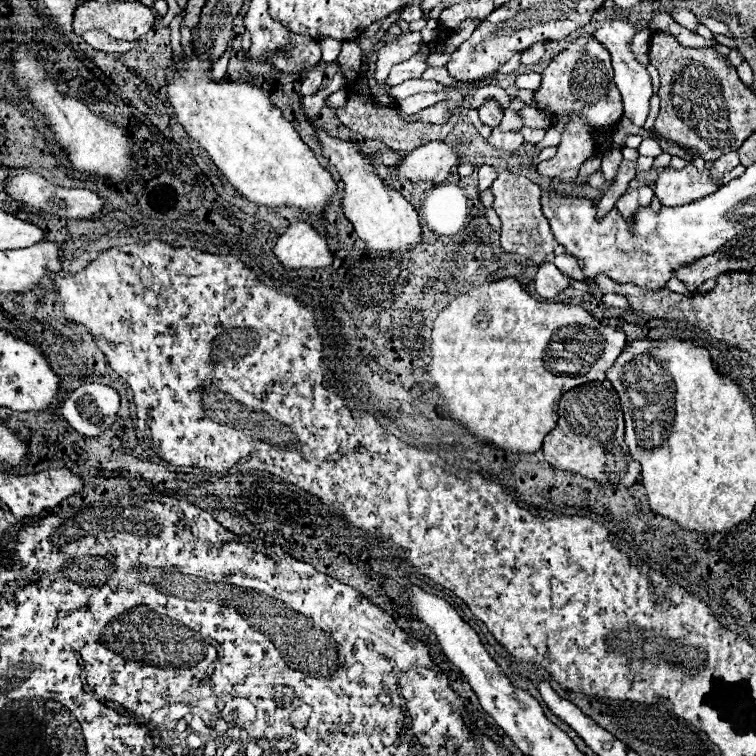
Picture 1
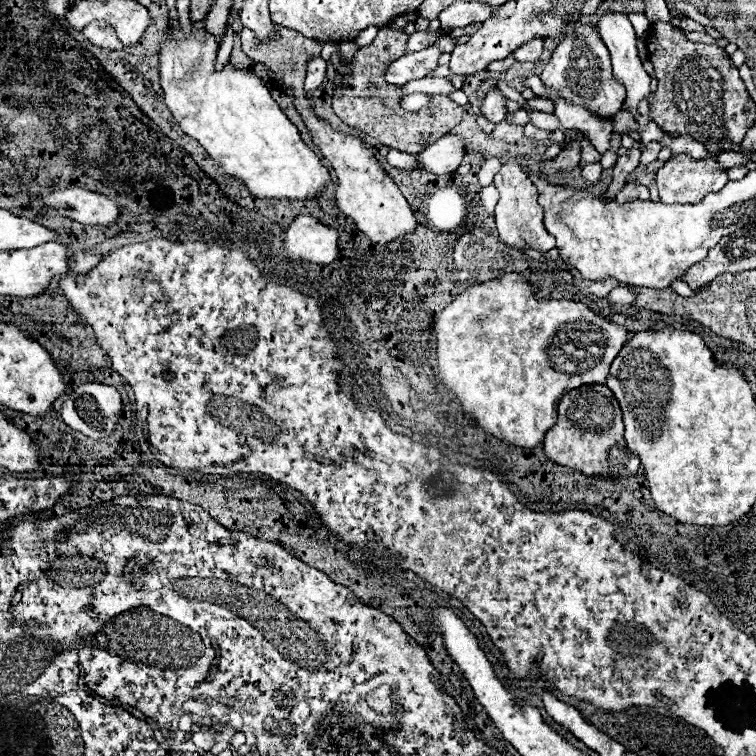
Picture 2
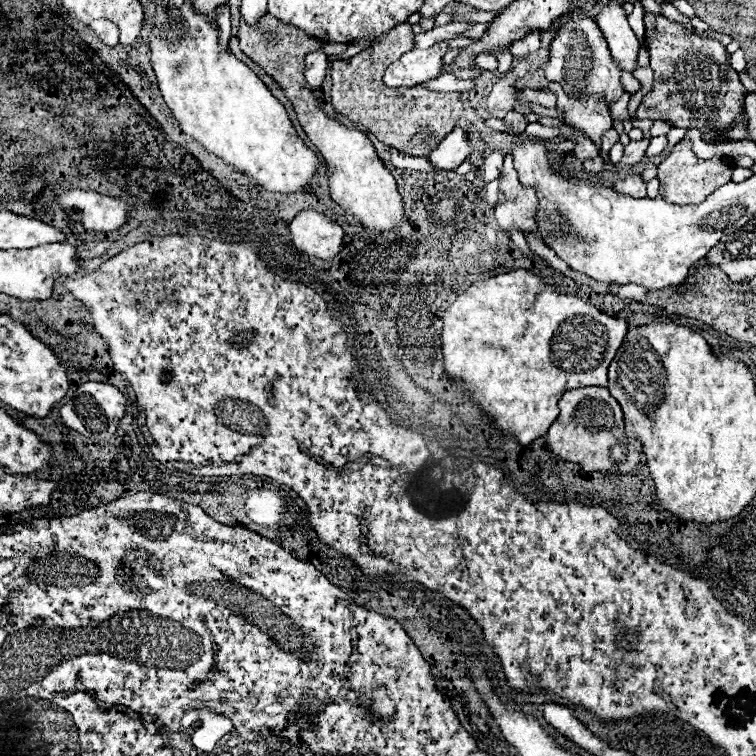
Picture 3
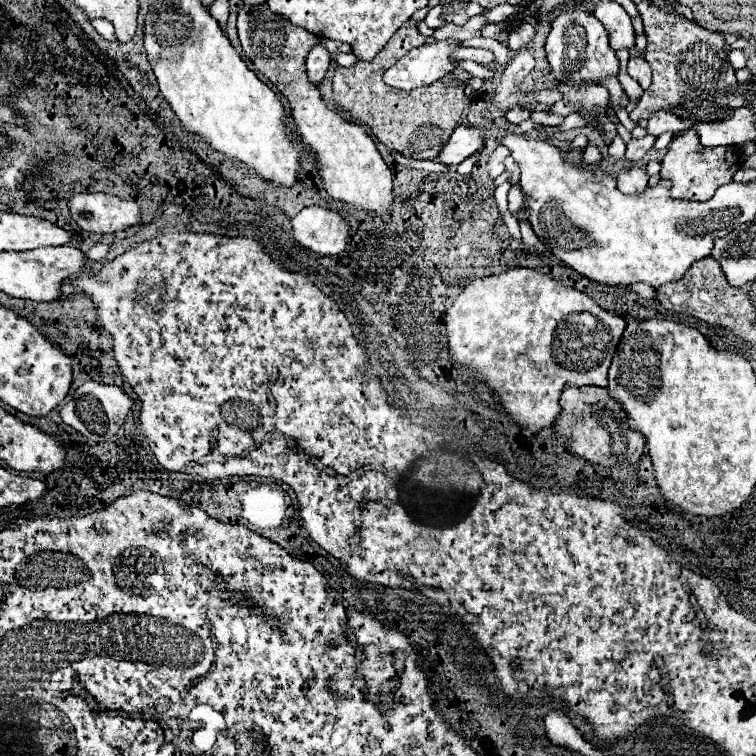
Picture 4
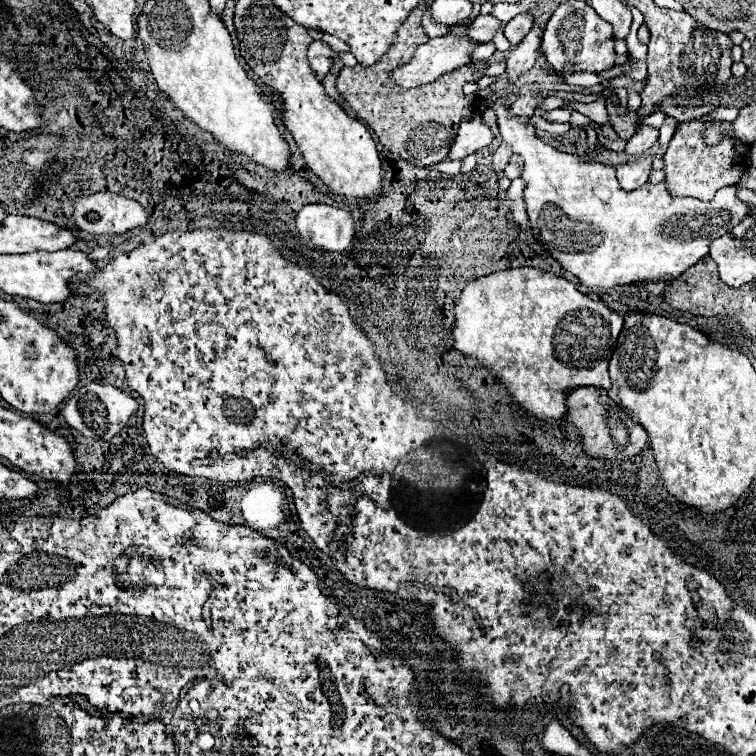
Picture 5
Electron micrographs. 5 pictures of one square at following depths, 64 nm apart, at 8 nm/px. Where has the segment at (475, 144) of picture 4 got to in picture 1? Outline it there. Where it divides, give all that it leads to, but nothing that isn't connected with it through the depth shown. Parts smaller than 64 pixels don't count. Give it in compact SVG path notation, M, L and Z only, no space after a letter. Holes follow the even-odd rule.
M430 142L414 148L404 154L402 160L394 166L394 174L398 180L410 182L434 182L440 184L448 178L452 168L458 166L458 156L446 142Z

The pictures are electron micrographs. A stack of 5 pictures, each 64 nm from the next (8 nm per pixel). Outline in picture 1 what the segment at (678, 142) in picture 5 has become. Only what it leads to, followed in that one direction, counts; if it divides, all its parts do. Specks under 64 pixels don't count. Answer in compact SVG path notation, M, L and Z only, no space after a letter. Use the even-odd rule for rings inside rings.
M706 162L706 170L700 174L696 172L694 164L688 164L682 170L664 168L654 186L654 192L660 198L662 206L688 204L716 192L722 184L714 184L710 180L710 166L712 164Z

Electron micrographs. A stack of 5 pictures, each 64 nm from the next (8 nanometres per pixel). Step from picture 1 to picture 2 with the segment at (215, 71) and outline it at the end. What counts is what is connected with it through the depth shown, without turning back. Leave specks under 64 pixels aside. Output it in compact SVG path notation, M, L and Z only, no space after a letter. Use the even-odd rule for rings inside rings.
M228 24L217 53L216 70L221 70L229 62L233 49L234 35L234 31Z

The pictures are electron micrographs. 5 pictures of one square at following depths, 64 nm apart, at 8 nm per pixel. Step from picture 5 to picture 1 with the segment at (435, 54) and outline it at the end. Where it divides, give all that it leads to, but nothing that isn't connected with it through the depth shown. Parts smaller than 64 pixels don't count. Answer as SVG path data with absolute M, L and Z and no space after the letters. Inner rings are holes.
M414 54L410 60L392 66L386 84L388 84L388 86L398 86L398 84L402 84L402 82L406 82L406 80L420 78L422 72L428 68L428 66L426 66L426 58L428 58L428 56L430 56L430 54Z

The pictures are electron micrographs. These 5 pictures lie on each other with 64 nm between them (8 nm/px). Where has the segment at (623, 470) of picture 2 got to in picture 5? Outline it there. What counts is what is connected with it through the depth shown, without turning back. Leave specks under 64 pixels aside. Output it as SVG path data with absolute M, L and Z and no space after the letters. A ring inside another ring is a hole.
M580 386L566 396L566 406L568 406L568 412L564 422L576 428L576 434L580 436L580 442L582 442L582 450L590 458L624 462L640 454L642 448L646 448L646 430L634 424L632 418L620 410L618 404L608 398L608 392L604 388Z

